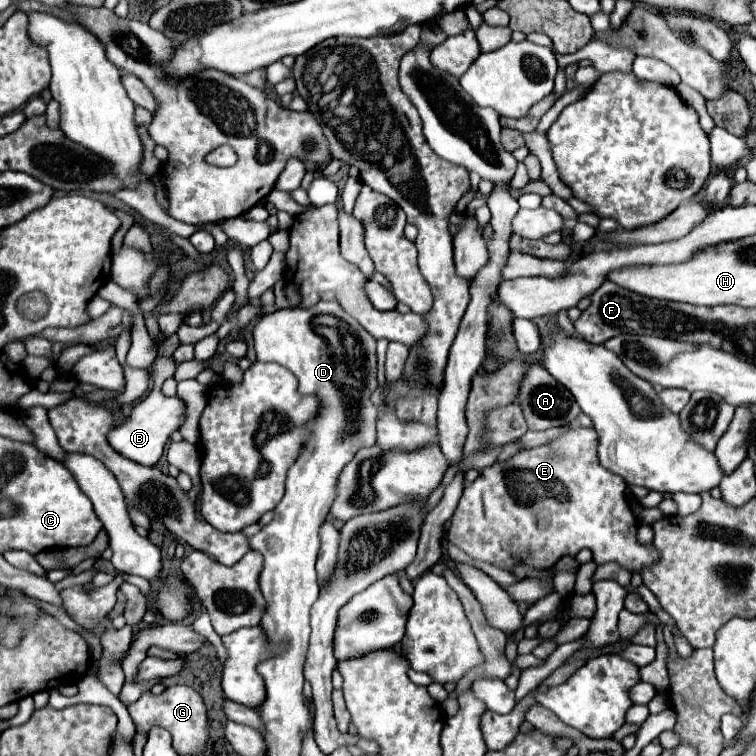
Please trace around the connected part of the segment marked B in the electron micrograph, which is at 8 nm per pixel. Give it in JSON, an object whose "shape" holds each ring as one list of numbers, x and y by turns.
{"shape":[[151,390,147,394,147,398,143,398,139,404,133,406,131,416,125,418,121,424,117,424,107,434,107,442,121,456,125,456,137,464,143,464,143,466,153,466,161,458,169,436,181,426,183,414,185,414,185,408,183,408,181,400,177,400,175,396,167,398,161,394,161,390]]}

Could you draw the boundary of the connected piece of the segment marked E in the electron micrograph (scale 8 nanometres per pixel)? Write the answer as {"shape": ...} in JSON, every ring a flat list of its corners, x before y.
{"shape":[[575,426,551,444,521,450,505,462,495,462,483,468,477,480,463,490,447,538,473,560,487,562,509,572,515,568,515,564,519,564,519,560,531,568,547,570,563,554,573,556,583,548,593,550,597,564,617,562,629,572,639,572,643,566,657,560,657,550,651,544,641,546,637,542,637,520,623,496,625,488,627,484,621,476,615,476,601,466,597,456,597,432,593,432,593,428]]}

